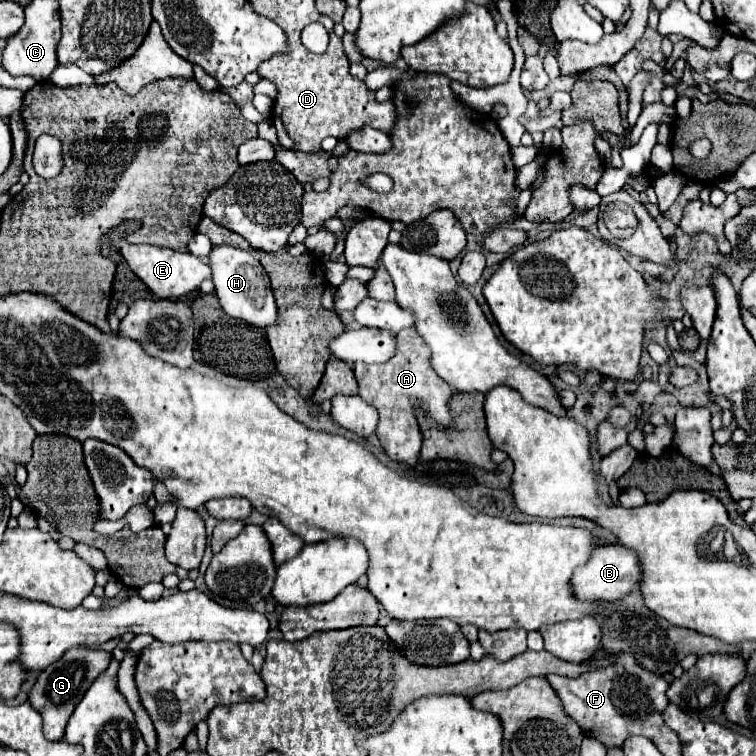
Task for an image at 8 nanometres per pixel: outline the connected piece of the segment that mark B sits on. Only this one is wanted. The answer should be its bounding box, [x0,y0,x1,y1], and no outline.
[570,546,640,602]

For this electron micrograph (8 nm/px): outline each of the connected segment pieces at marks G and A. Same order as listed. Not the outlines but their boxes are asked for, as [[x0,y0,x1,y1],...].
[[30,648,112,742],[354,326,452,466]]

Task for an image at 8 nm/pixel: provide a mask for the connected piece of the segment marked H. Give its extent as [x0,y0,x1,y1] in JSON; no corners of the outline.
[208,246,276,328]

